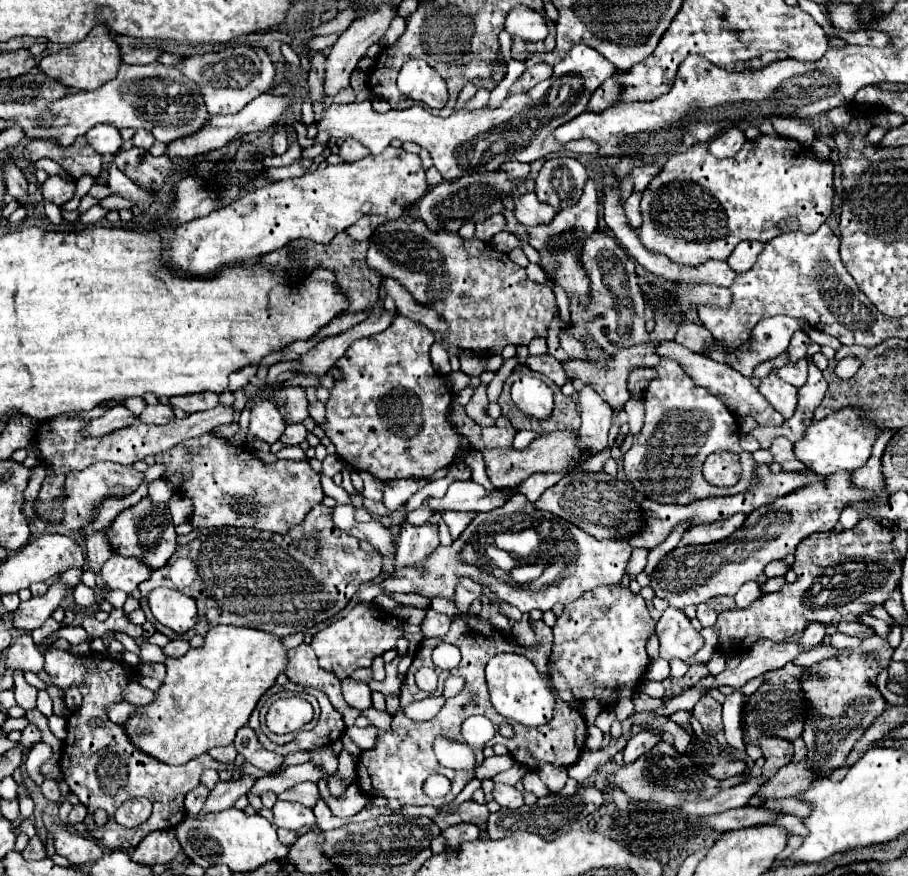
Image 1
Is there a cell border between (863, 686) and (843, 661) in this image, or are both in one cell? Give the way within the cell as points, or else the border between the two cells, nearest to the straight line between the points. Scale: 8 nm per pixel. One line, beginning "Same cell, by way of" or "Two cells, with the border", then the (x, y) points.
Same cell, by way of (860, 667)

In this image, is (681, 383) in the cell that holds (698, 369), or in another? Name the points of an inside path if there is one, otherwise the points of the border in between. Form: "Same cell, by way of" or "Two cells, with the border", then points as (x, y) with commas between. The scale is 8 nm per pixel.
Two cells, with the border (661, 358), (671, 358), (679, 362), (698, 386), (704, 387), (712, 394), (718, 395), (721, 401), (724, 401), (730, 407), (730, 410), (740, 418)

